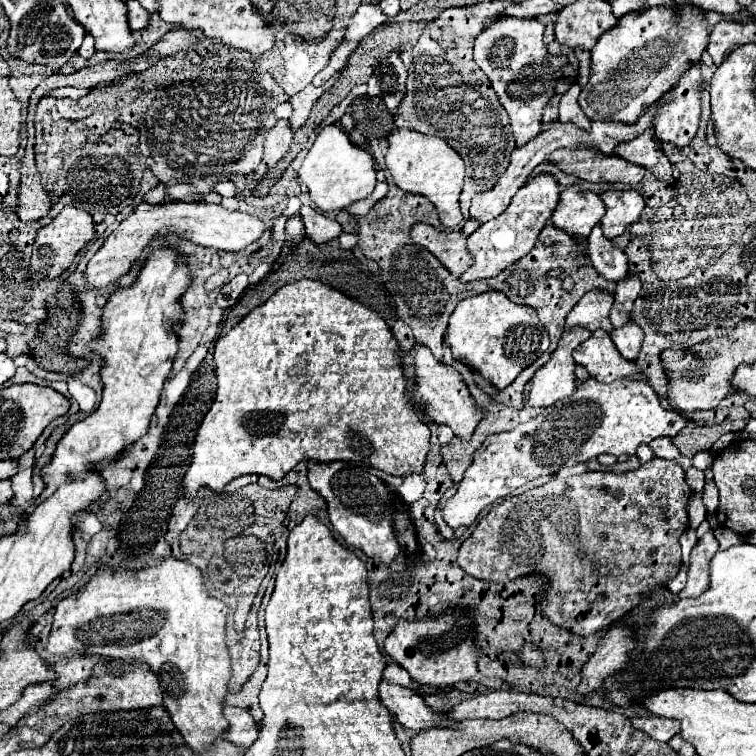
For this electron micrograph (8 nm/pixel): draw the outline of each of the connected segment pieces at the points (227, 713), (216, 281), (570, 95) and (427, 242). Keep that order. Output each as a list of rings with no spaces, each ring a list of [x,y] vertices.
[[[224,707],[224,717],[230,723],[228,731],[224,733],[226,741],[230,741],[242,749],[248,749],[258,739],[258,733],[260,733],[258,723],[252,719],[252,715],[246,709]]]
[[[220,269],[220,271],[216,271],[216,273],[204,283],[204,289],[210,293],[210,291],[222,287],[226,281],[228,281],[228,269]]]
[[[574,83],[560,99],[560,117],[558,121],[562,123],[574,123],[576,127],[588,131],[590,129],[590,119],[582,113],[578,105],[578,95],[580,95],[580,85]]]
[[[416,223],[412,229],[412,241],[434,253],[442,261],[442,265],[446,265],[446,269],[450,269],[450,273],[454,273],[456,277],[462,275],[474,263],[466,247],[466,239],[468,235],[464,235],[460,229],[440,231],[426,223]]]

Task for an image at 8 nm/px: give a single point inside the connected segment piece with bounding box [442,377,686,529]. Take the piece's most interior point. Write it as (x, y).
(597, 418)

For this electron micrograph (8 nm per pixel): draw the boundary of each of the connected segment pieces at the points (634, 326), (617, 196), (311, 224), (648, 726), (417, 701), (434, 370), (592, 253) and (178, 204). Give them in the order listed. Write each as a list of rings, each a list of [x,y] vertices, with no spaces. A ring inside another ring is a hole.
[[[628,321],[626,325],[622,327],[616,327],[612,333],[610,333],[616,349],[620,351],[620,355],[624,359],[630,359],[634,361],[640,347],[642,347],[642,329],[638,327],[638,323],[634,321]]]
[[[606,191],[600,197],[606,205],[606,215],[600,221],[606,239],[622,235],[632,223],[638,221],[646,205],[638,191]]]
[[[304,205],[304,207],[298,211],[298,215],[302,217],[302,223],[304,223],[304,227],[306,227],[306,237],[312,239],[312,241],[318,243],[318,245],[320,245],[320,243],[328,243],[328,241],[336,239],[336,237],[342,233],[342,227],[340,227],[338,221],[334,221],[334,219],[322,215],[322,213],[318,213],[318,211],[312,209],[312,207],[306,207],[306,205]]]
[[[640,715],[640,717],[630,717],[630,723],[634,729],[648,733],[656,741],[670,741],[674,735],[678,735],[678,719],[666,719],[658,715]]]
[[[382,679],[378,685],[378,699],[394,715],[394,719],[408,729],[422,731],[434,725],[458,729],[454,721],[448,721],[444,715],[436,715],[416,691],[402,687],[398,683]]]
[[[414,345],[412,349],[414,357],[414,369],[416,369],[416,393],[414,393],[414,403],[424,409],[424,413],[438,425],[448,425],[452,427],[456,437],[470,439],[474,433],[476,425],[482,419],[482,411],[476,407],[472,395],[468,393],[462,377],[448,365],[438,363],[432,353],[424,345]]]
[[[588,245],[588,257],[608,281],[620,281],[628,273],[626,255],[614,245]]]
[[[170,201],[160,205],[140,203],[136,211],[126,217],[118,229],[104,241],[104,245],[98,249],[98,253],[90,259],[86,269],[86,285],[88,287],[104,287],[108,283],[114,283],[122,275],[126,275],[132,267],[132,263],[140,257],[142,249],[152,243],[156,235],[168,237],[174,233],[182,239],[188,239],[202,247],[212,247],[220,251],[242,251],[250,243],[254,243],[262,231],[264,225],[258,217],[240,213],[240,211],[228,211],[222,205],[210,205],[210,203],[186,203],[186,201]]]

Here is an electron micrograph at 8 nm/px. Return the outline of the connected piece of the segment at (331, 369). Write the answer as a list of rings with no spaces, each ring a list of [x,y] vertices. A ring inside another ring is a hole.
[[[300,279],[294,283],[288,283],[280,287],[266,303],[254,307],[236,327],[232,327],[226,335],[218,339],[214,345],[214,363],[216,363],[216,397],[210,407],[210,411],[204,415],[198,431],[196,441],[192,445],[192,461],[188,465],[188,471],[184,475],[184,493],[194,499],[196,491],[206,485],[208,489],[222,491],[232,479],[246,475],[246,473],[258,473],[266,475],[274,481],[282,479],[288,471],[292,471],[300,461],[318,461],[318,463],[330,463],[330,461],[360,461],[368,463],[380,471],[386,471],[390,475],[410,475],[420,473],[424,469],[426,457],[430,453],[430,429],[420,419],[416,407],[410,403],[406,377],[402,371],[402,357],[404,351],[398,347],[398,341],[394,339],[392,331],[388,329],[386,321],[368,309],[366,305],[346,297],[344,293],[322,285],[320,281]]]

